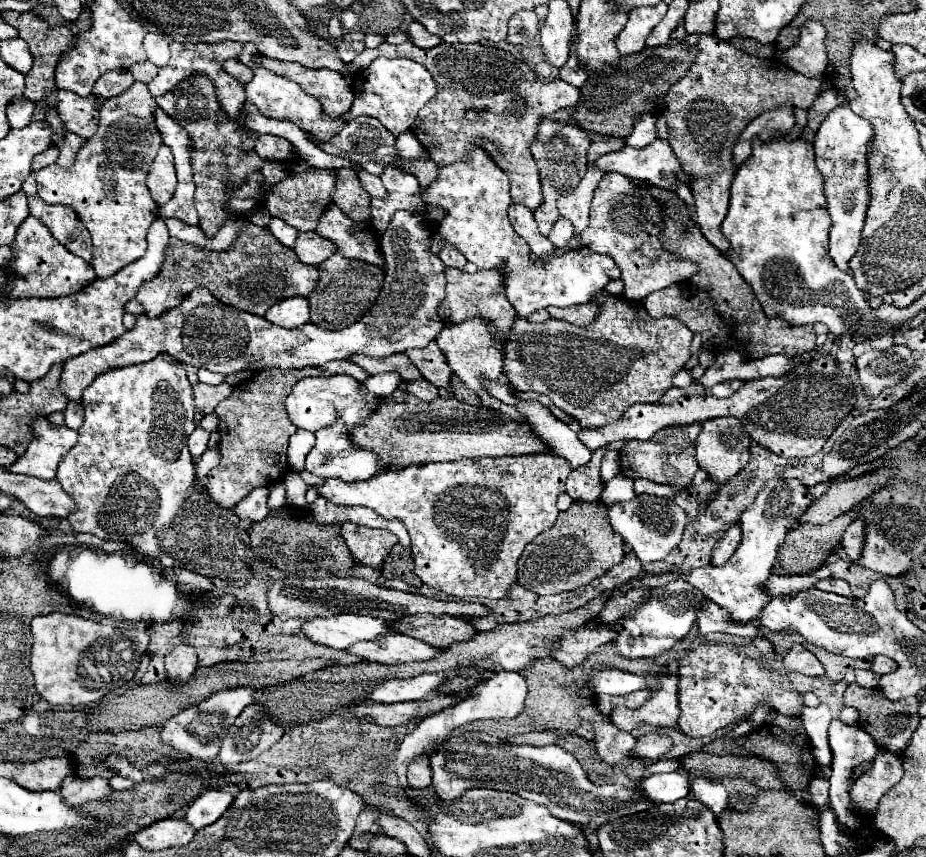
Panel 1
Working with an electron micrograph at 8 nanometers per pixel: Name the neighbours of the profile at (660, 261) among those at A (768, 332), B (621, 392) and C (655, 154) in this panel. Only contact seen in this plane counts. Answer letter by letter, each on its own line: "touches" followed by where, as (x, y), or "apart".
A: touches (664, 247)
B: touches (631, 300)
C: touches (623, 174)

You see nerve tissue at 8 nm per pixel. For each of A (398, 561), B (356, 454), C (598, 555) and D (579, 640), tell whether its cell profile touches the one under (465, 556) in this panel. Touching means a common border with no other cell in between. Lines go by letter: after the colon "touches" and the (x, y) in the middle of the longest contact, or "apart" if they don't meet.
A: touches (413, 567)
B: touches (355, 480)
C: touches (529, 542)
D: apart

